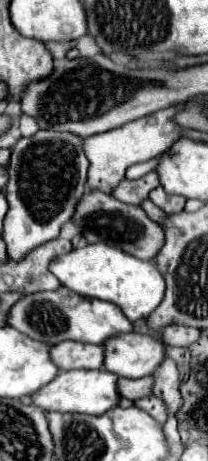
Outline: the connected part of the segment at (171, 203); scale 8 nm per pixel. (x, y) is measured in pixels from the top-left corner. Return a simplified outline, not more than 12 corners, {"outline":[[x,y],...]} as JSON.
{"outline":[[161,187],[153,189],[151,199],[167,215],[183,211],[185,199],[171,197]]}

